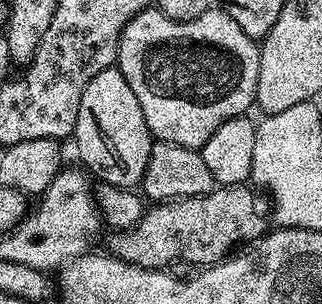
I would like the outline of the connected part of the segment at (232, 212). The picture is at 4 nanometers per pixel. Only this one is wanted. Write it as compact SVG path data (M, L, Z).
M218 186L213 192L203 196L155 203L143 211L136 226L113 233L109 251L124 263L135 264L141 268L166 270L177 260L188 262L191 266L213 266L227 259L235 251L234 244L242 244L245 240L257 241L267 231L266 220L248 189L246 186Z

